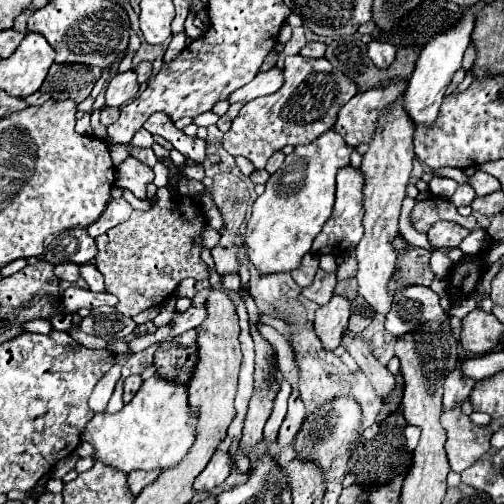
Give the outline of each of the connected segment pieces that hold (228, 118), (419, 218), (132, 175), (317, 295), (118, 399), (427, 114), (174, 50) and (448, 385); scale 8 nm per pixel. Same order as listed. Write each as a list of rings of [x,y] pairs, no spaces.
[[[238,102],[238,104],[231,104],[230,110],[218,120],[218,128],[222,130],[222,132],[226,132],[226,130],[230,130],[230,126],[232,126],[232,120],[238,116],[238,112],[240,112],[242,106],[244,106],[244,102]]]
[[[430,196],[424,202],[418,202],[410,212],[410,222],[418,232],[428,232],[430,226],[438,220],[450,220],[450,222],[456,222],[470,230],[476,228],[476,218],[472,214],[466,218],[460,216],[456,206],[450,200],[438,198],[438,196]]]
[[[126,158],[118,168],[116,168],[116,186],[130,190],[136,198],[146,200],[146,186],[154,180],[152,168],[146,164],[138,162],[136,158]]]
[[[318,268],[314,282],[302,290],[302,296],[306,296],[316,304],[328,304],[332,298],[334,286],[336,286],[336,272],[324,272],[322,268]]]
[[[120,380],[116,384],[116,390],[114,390],[108,406],[106,406],[106,412],[118,412],[122,406],[124,406],[124,402],[122,402],[122,380]]]
[[[464,8],[464,14],[458,18],[458,22],[454,26],[444,30],[444,34],[436,34],[436,38],[432,38],[432,42],[428,42],[428,46],[422,48],[422,52],[416,60],[416,68],[408,82],[406,98],[404,98],[404,108],[416,124],[422,124],[422,122],[432,124],[438,118],[440,102],[444,100],[446,88],[448,88],[454,72],[462,64],[462,56],[470,44],[472,30],[474,30],[474,12],[472,12],[472,8]]]
[[[180,32],[180,34],[172,34],[172,42],[170,42],[170,46],[168,46],[168,50],[166,50],[166,54],[164,54],[164,62],[170,62],[170,60],[174,60],[184,48],[186,48],[186,34],[184,32]]]
[[[456,366],[444,380],[444,410],[450,410],[452,406],[462,404],[472,392],[474,384],[476,380],[460,374],[460,366]]]

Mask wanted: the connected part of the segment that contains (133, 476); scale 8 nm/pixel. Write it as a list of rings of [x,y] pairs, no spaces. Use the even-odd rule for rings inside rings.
[[[132,470],[128,474],[128,484],[130,484],[130,490],[134,496],[140,494],[140,490],[148,484],[152,484],[154,480],[158,478],[158,470],[150,470],[150,472],[144,472],[144,470]]]

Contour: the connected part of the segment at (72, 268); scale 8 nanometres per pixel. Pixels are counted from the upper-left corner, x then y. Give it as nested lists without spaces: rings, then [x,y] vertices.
[[[60,264],[54,268],[54,272],[60,280],[68,280],[72,284],[76,284],[80,280],[80,266],[78,264]]]

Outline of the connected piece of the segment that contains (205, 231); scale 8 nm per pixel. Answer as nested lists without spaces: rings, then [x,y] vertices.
[[[204,224],[200,236],[202,236],[202,246],[206,246],[206,248],[214,248],[218,244],[218,232],[214,228],[210,228],[208,224]]]

